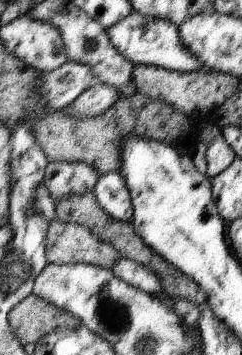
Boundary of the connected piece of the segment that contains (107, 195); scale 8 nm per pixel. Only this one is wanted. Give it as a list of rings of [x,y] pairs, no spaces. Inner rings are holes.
[[[120,172],[102,174],[92,193],[98,200],[98,205],[114,220],[131,222],[133,217],[131,195],[125,177]]]

